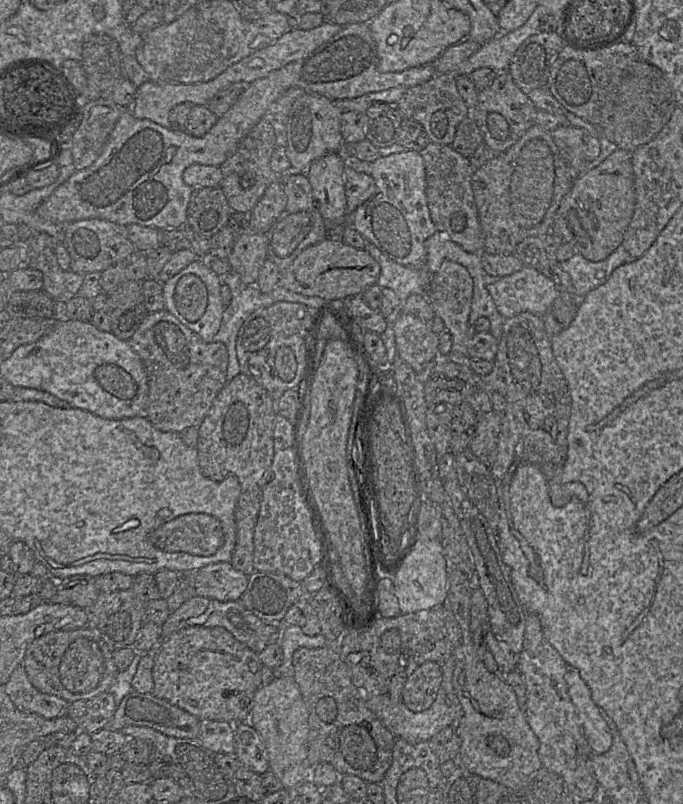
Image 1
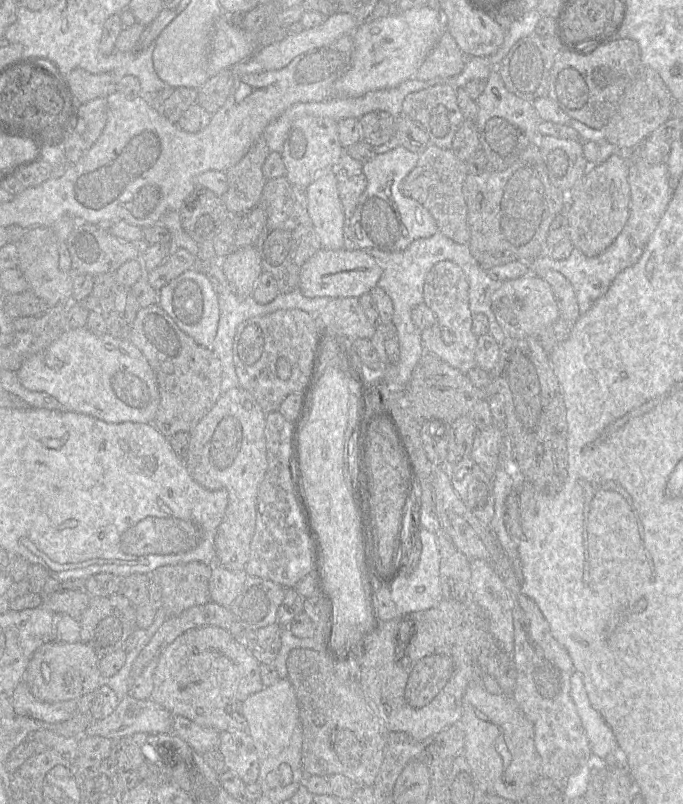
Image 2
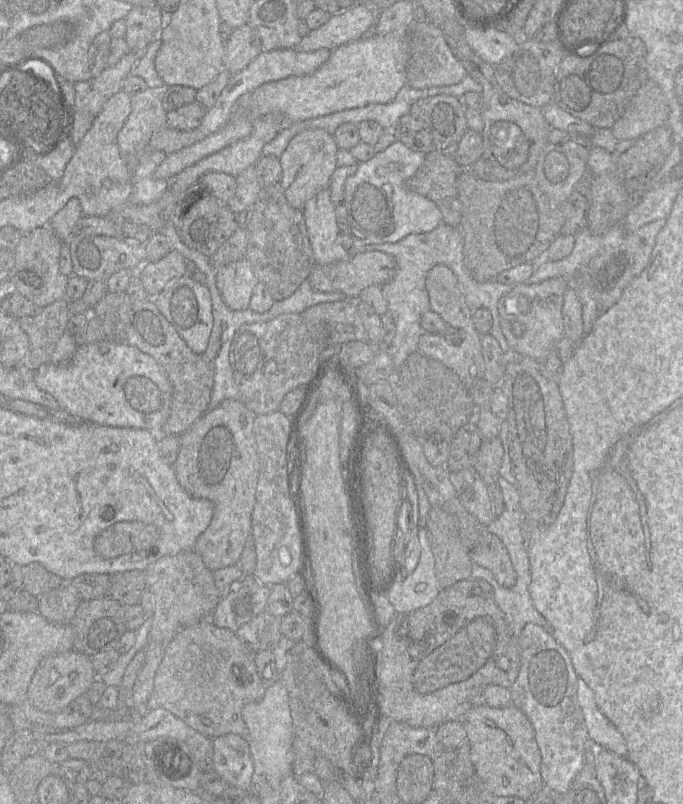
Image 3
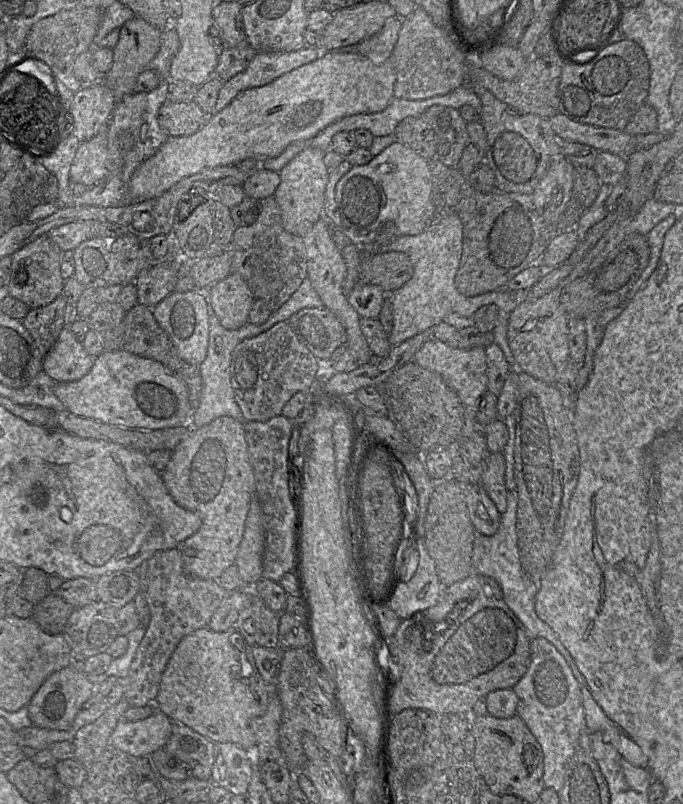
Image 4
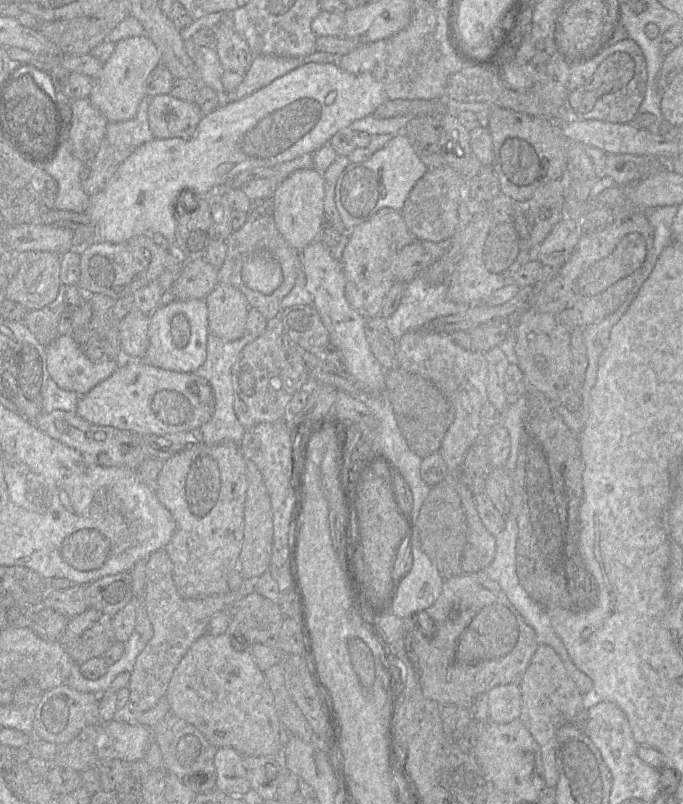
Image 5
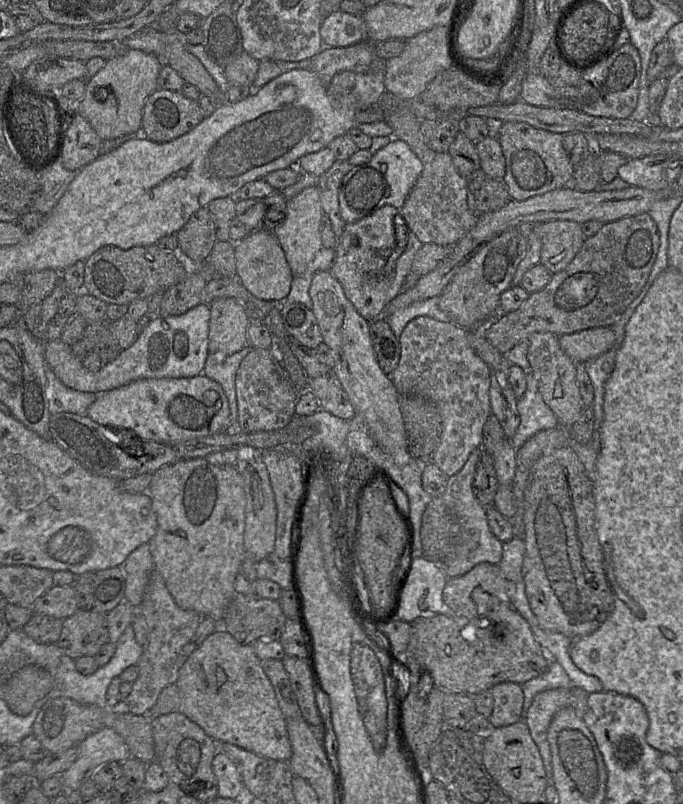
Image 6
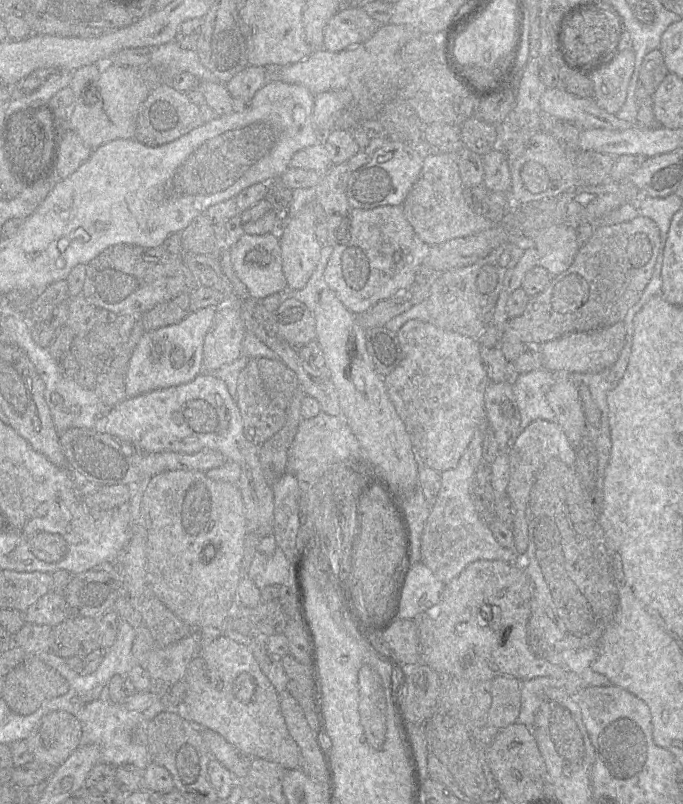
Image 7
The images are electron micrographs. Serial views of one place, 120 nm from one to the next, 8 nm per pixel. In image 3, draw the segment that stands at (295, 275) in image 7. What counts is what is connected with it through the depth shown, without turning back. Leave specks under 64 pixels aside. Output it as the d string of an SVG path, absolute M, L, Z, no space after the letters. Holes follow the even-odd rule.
M323 129L304 130L295 135L280 157L282 179L280 184L289 204L298 210L318 192L327 189L337 166L339 147L334 136Z

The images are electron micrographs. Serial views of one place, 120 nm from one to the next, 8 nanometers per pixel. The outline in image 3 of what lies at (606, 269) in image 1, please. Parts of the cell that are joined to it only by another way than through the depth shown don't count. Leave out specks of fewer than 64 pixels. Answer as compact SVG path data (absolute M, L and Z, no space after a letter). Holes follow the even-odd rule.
M658 219L634 232L628 232L622 224L616 224L602 235L592 234L584 224L576 233L574 248L567 257L558 261L534 260L537 268L524 283L535 284L555 277L568 279L582 304L583 333L586 336L592 331L595 321L619 301L628 284L646 268L656 236L665 223L666 219ZM618 257L626 260L622 274L611 288L601 288L600 276L603 270Z

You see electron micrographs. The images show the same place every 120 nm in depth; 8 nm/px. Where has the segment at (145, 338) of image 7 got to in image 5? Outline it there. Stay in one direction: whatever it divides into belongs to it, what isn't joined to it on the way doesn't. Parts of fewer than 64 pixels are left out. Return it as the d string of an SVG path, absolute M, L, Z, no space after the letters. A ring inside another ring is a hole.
M205 299L174 300L150 314L149 347L141 361L165 370L195 372L206 360L208 307ZM70 334L59 335L46 348L46 364L50 377L62 389L85 395L96 385L109 378L118 368L120 361L104 358L100 362L92 362L75 344Z

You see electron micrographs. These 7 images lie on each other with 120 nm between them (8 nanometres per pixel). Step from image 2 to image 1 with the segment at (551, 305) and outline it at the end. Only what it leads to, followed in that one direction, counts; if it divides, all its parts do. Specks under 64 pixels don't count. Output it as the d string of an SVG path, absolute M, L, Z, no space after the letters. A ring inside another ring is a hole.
M528 266L498 278L488 291L505 319L522 312L543 316L559 294L550 278Z

